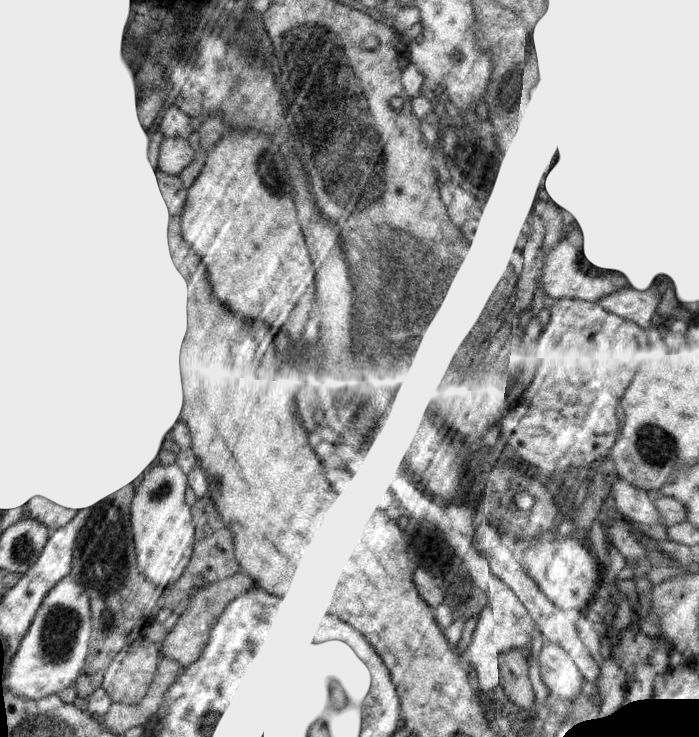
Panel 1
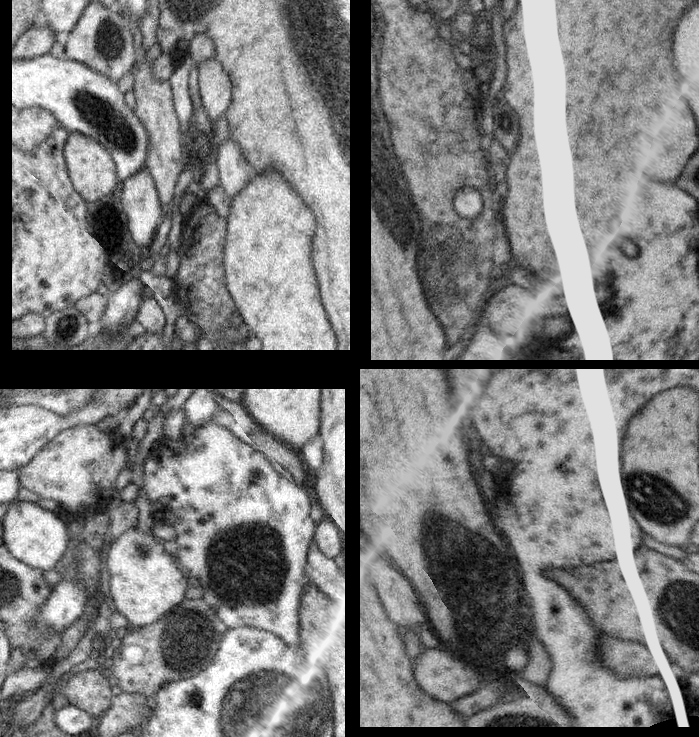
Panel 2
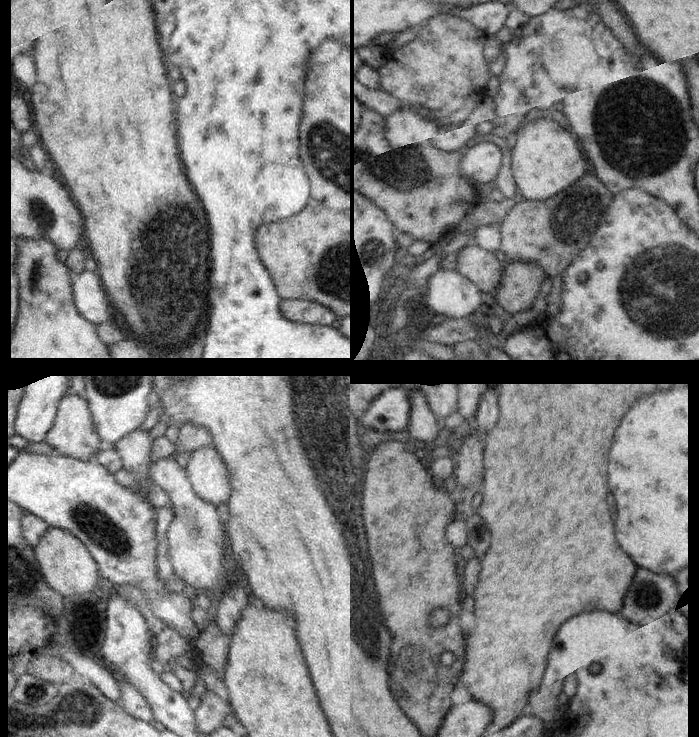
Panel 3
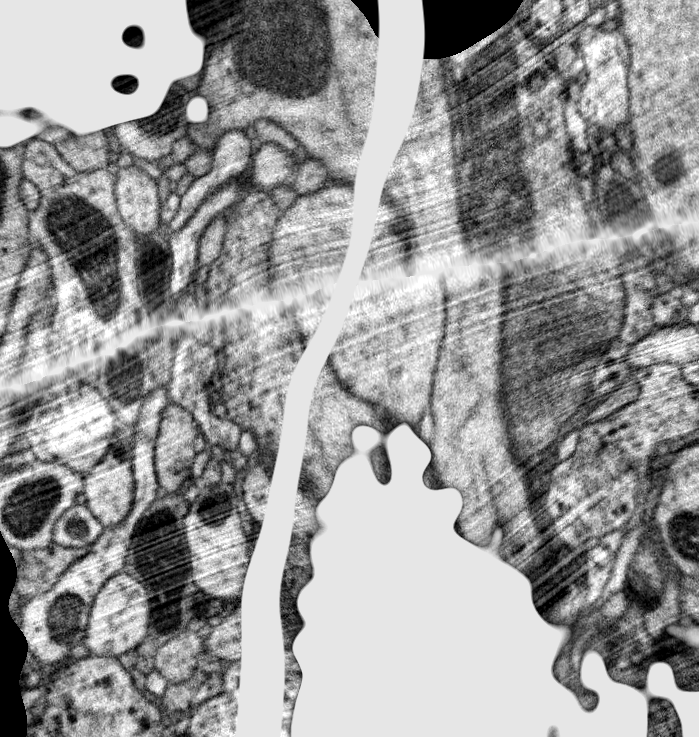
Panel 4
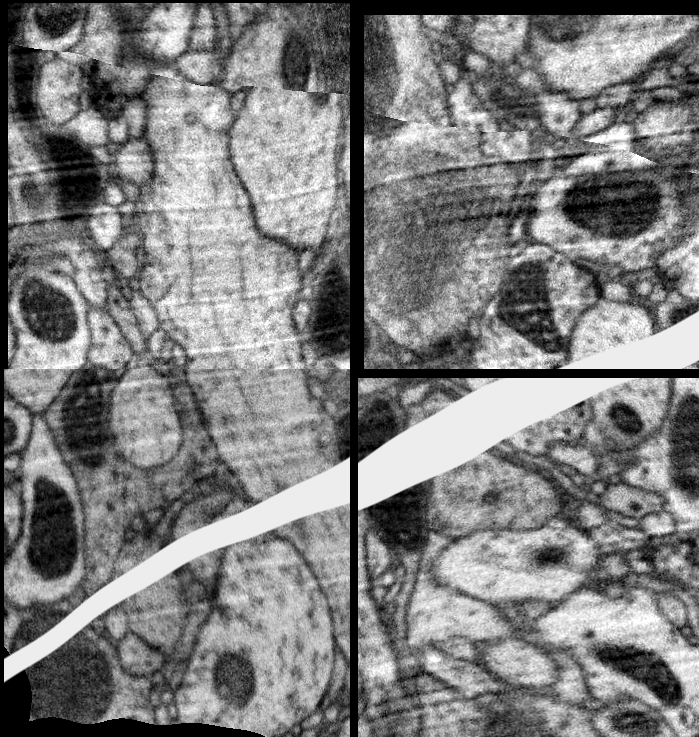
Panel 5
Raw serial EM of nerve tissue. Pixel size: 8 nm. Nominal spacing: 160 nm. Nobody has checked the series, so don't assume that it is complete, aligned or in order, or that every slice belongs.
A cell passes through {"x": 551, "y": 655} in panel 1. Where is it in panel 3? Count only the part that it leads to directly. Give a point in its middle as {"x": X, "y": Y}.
{"x": 91, "y": 302}

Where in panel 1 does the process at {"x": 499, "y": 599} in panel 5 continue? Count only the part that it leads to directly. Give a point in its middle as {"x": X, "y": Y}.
{"x": 563, "y": 570}

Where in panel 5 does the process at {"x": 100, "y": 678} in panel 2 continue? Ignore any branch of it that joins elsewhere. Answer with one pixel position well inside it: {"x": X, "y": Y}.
{"x": 158, "y": 620}

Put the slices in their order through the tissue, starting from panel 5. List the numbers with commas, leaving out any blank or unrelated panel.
5, 1, 4, 2, 3

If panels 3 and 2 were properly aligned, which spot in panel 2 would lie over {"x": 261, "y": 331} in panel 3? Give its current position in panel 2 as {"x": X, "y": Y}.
{"x": 612, "y": 670}

